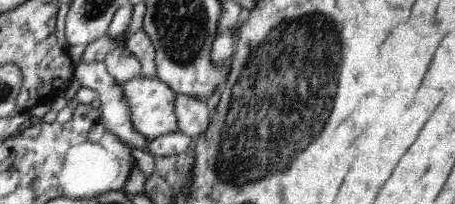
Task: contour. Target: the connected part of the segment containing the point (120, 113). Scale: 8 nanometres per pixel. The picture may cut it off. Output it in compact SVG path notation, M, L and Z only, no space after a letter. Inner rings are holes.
M80 62L75 67L75 79L80 82L80 86L90 88L98 93L97 106L99 112L101 113L101 123L106 126L106 129L117 135L117 137L124 144L128 146L135 147L136 149L144 150L144 152L149 151L149 144L151 143L146 137L134 130L132 126L130 105L126 100L123 88L120 83L117 83L108 73L107 67L104 62L92 62L84 63Z

